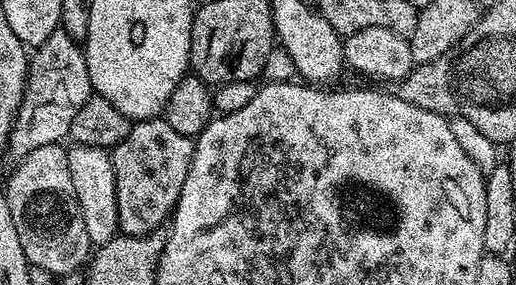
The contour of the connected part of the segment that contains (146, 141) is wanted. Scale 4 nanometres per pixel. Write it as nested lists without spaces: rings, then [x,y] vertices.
[[[159,116],[135,121],[128,136],[113,147],[110,159],[116,172],[116,212],[121,233],[144,236],[167,225],[192,164],[194,143],[195,139],[176,132],[165,117]]]

